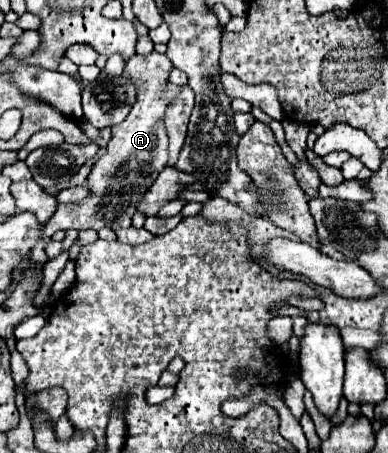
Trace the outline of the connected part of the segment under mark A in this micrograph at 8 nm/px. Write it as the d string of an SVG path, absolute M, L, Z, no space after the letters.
M156 51L154 61L150 61L144 55L134 55L126 67L124 67L124 77L130 79L132 85L136 85L138 95L136 103L132 105L132 111L128 117L112 127L112 139L106 147L106 155L96 161L92 173L86 179L86 185L90 187L90 197L76 205L58 205L56 213L52 219L48 219L44 227L44 245L38 245L36 251L30 253L30 265L36 269L42 269L48 261L44 249L50 237L58 229L124 229L130 227L130 221L136 213L136 201L148 191L148 185L156 179L160 169L166 167L168 161L168 137L166 129L162 123L164 117L164 99L160 97L160 89L164 89L168 81L168 73L172 63L168 61L166 55L160 55Z

